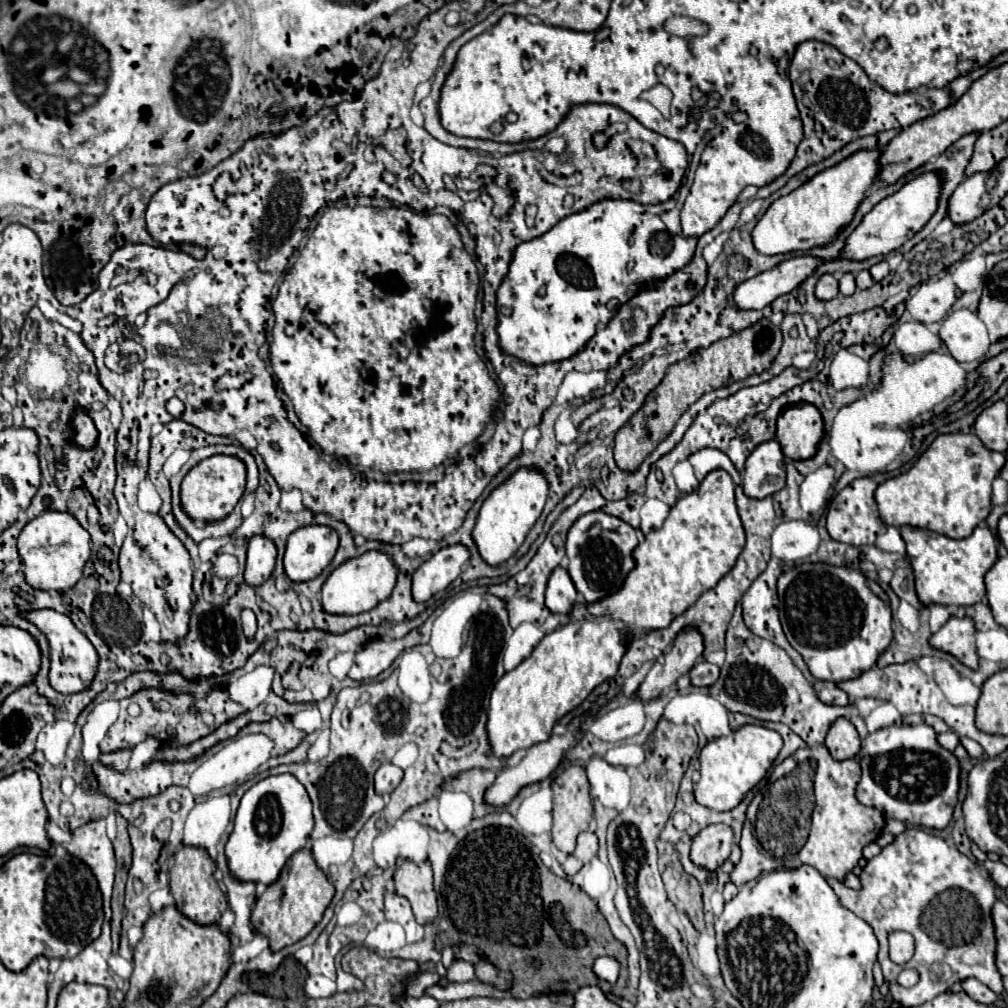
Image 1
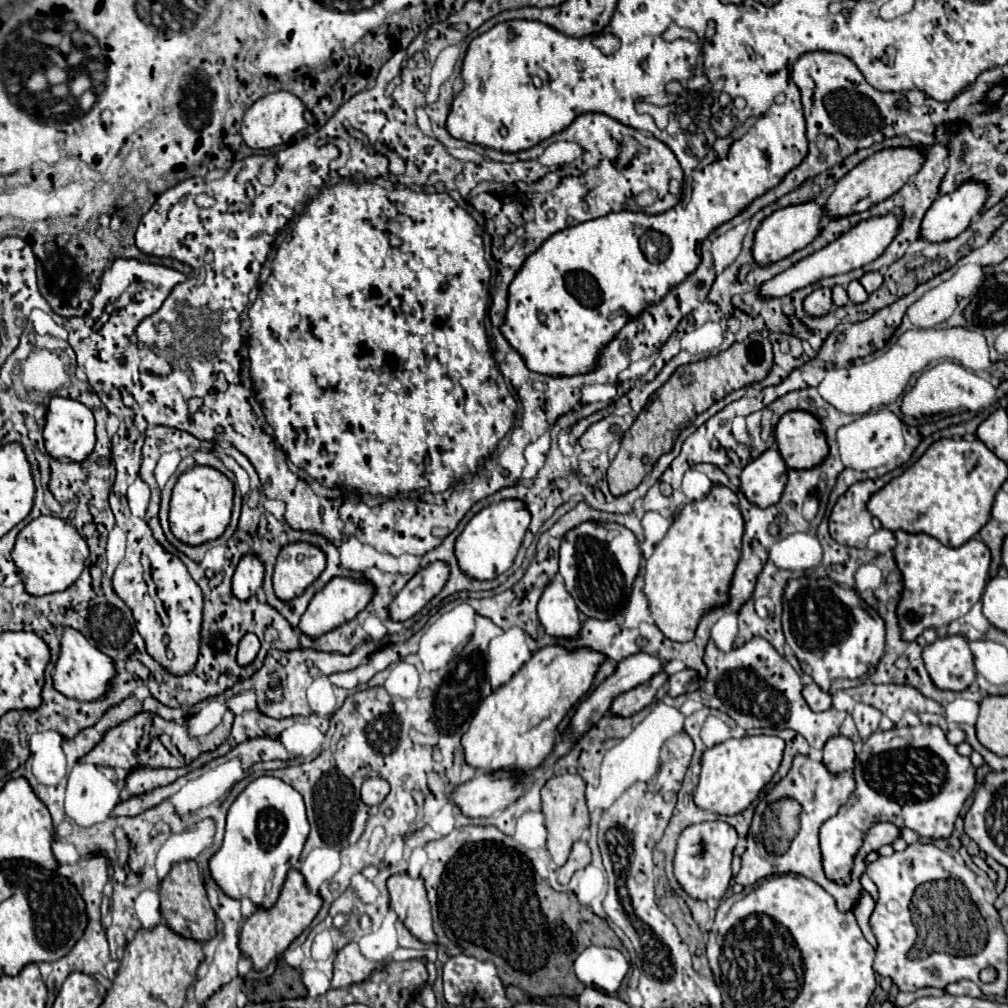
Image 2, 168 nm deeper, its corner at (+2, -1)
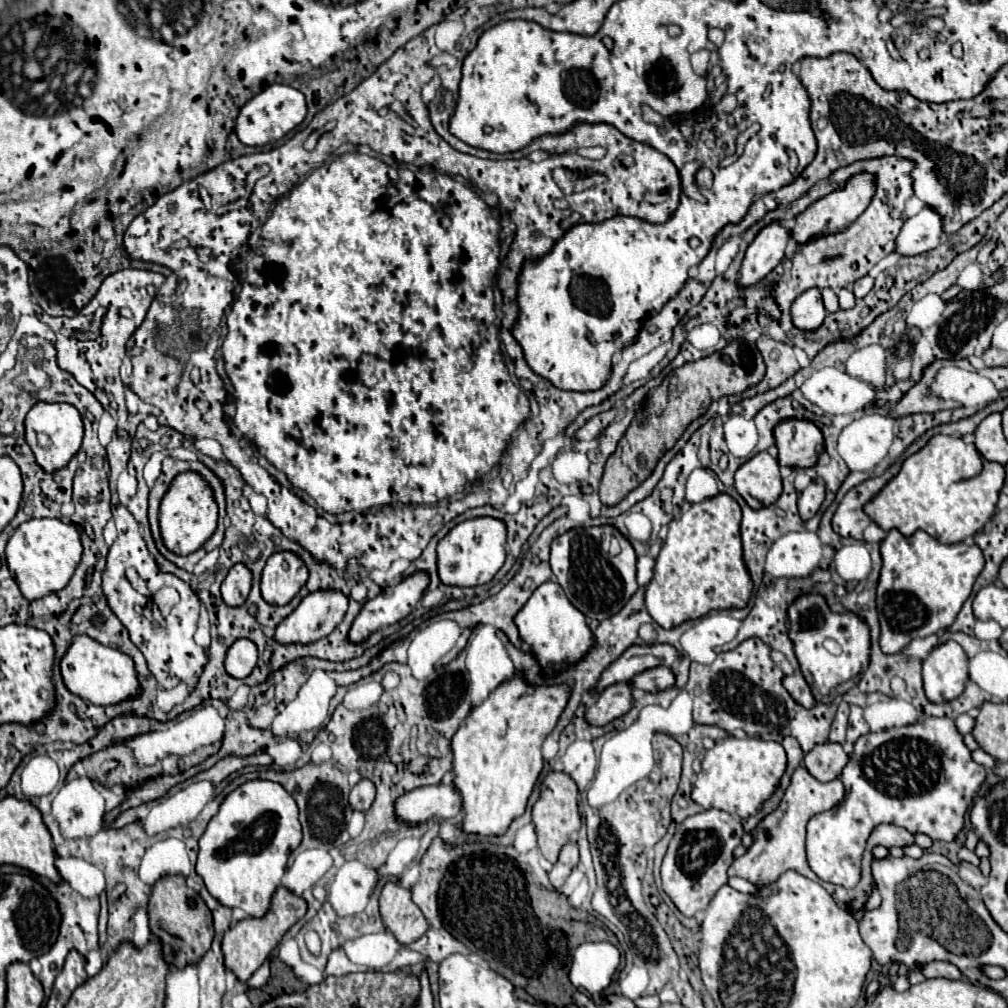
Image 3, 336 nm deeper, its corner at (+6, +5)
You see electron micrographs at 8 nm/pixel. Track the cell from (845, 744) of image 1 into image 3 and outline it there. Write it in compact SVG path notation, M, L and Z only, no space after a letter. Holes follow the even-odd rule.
M818 744L814 746L806 756L804 756L804 766L806 770L820 782L830 782L840 776L842 768L846 766L848 756L844 754L840 744Z

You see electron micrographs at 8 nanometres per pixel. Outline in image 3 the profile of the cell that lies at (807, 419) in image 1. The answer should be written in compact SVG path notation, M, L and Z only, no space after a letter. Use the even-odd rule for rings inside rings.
M784 420L774 430L780 466L810 468L824 452L824 438L808 420Z

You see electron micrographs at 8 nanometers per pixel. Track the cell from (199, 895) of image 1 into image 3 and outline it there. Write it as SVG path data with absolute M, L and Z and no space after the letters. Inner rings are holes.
M166 876L152 886L148 900L148 918L152 934L162 944L162 956L168 966L184 968L188 964L198 964L202 954L208 952L214 936L212 916L204 900L186 886L184 876Z

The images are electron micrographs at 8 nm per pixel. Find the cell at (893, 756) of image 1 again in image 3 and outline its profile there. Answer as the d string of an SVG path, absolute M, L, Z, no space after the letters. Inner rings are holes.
M928 718L910 726L860 736L854 744L854 752L850 754L848 764L840 774L840 780L846 788L846 796L836 808L810 818L806 852L808 864L820 880L844 888L854 888L860 880L860 862L866 840L878 824L894 824L906 828L910 834L922 832L928 834L932 840L952 842L964 828L964 814L970 808L980 786L984 784L986 770L972 760L972 754L966 748L962 734L956 730L954 720Z

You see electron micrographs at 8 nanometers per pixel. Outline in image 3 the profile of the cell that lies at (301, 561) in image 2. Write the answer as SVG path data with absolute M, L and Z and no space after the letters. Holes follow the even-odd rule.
M276 552L268 558L262 572L260 580L262 598L274 606L288 604L306 584L306 578L308 570L296 554Z

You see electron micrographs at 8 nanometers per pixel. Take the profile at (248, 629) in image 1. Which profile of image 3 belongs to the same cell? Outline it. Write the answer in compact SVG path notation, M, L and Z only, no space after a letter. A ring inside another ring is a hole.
M240 638L238 642L234 642L230 646L230 650L226 652L226 660L224 660L224 668L226 672L232 676L232 678L246 678L254 666L256 666L256 658L258 658L258 652L256 652L256 646L246 640L246 638Z

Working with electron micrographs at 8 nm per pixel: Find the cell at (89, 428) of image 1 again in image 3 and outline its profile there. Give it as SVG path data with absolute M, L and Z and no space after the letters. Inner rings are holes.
M38 402L26 414L24 428L26 428L24 440L32 448L36 464L44 472L56 472L56 470L64 468L72 460L72 456L80 450L82 436L84 436L80 412L74 406L70 406L70 404L46 404L46 402Z

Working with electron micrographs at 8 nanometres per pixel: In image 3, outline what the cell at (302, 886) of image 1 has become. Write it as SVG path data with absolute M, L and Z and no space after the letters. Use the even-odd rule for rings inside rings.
M280 886L276 890L276 894L272 898L272 906L264 918L246 918L242 922L236 922L230 930L226 930L226 934L222 938L222 954L224 954L226 970L234 972L240 982L246 982L262 966L262 962L268 958L268 954L278 946L278 942L288 932L288 928L294 926L304 914L306 914L306 902L300 896L290 894L290 890Z

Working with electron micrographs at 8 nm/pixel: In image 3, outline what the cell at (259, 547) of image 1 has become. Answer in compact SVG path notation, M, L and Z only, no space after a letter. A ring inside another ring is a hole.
M244 564L232 566L220 588L222 600L228 606L242 606L250 592L250 580L252 580L252 574Z

